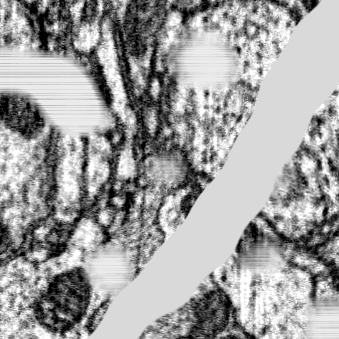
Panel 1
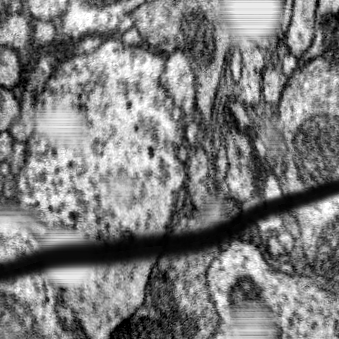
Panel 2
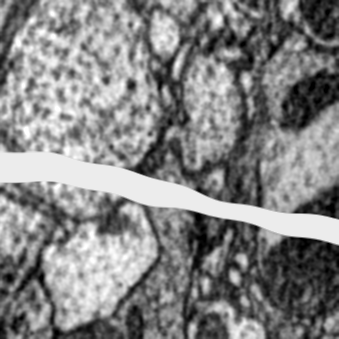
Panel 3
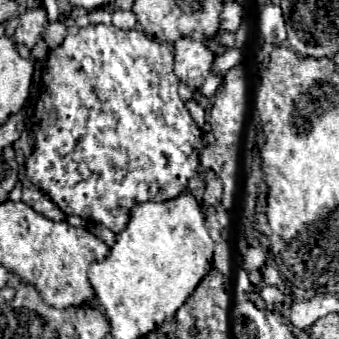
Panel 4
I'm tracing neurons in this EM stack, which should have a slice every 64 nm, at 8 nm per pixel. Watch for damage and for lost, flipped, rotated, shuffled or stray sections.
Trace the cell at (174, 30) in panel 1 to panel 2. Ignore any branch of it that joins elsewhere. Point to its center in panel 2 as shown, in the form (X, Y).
(178, 77)

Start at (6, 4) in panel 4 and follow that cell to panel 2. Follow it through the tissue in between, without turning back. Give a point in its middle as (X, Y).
(12, 31)

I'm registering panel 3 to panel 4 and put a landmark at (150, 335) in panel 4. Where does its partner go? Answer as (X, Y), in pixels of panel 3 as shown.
(92, 323)

